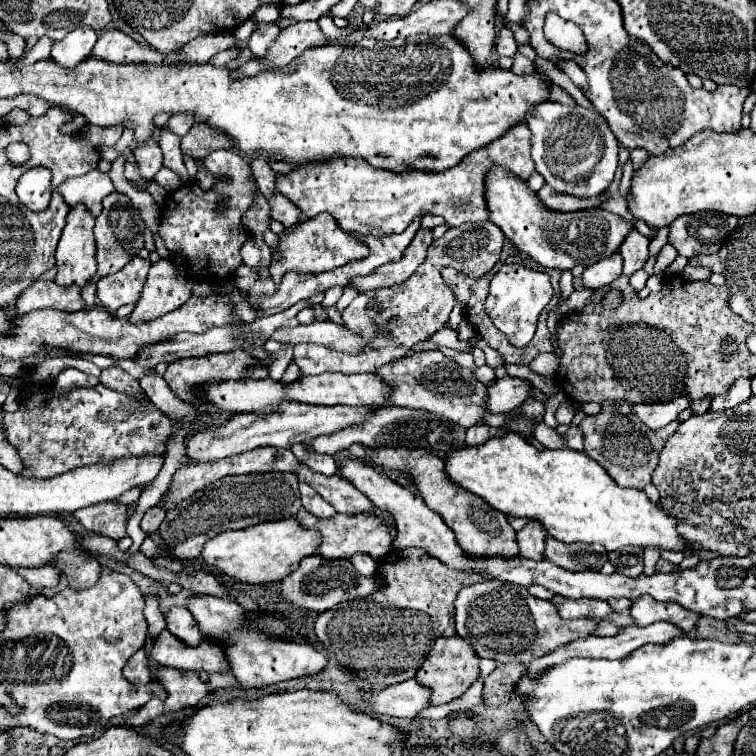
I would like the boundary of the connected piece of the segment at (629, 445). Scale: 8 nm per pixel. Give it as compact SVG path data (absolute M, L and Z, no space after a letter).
M603 401L601 411L597 415L587 415L581 423L579 429L583 431L583 445L585 453L595 459L617 485L623 487L635 487L643 489L647 483L651 483L651 475L657 467L659 453L669 439L671 433L679 427L679 419L669 423L667 427L661 429L649 429L645 427L637 415L633 413L633 405L627 401Z

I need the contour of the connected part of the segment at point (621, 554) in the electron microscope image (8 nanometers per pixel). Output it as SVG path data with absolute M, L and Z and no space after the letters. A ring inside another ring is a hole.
M623 547L621 551L613 551L609 553L609 561L621 575L639 577L643 573L643 549L639 547Z

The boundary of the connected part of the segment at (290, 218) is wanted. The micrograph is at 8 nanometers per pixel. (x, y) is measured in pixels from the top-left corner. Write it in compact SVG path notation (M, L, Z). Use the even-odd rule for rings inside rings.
M279 191L273 193L273 197L269 199L269 207L271 207L271 217L281 221L285 225L285 229L293 227L299 221L299 209L289 203L289 199L285 199L285 195L281 195Z

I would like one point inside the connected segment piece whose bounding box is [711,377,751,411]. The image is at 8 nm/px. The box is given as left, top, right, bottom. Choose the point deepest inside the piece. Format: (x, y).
(741, 389)

